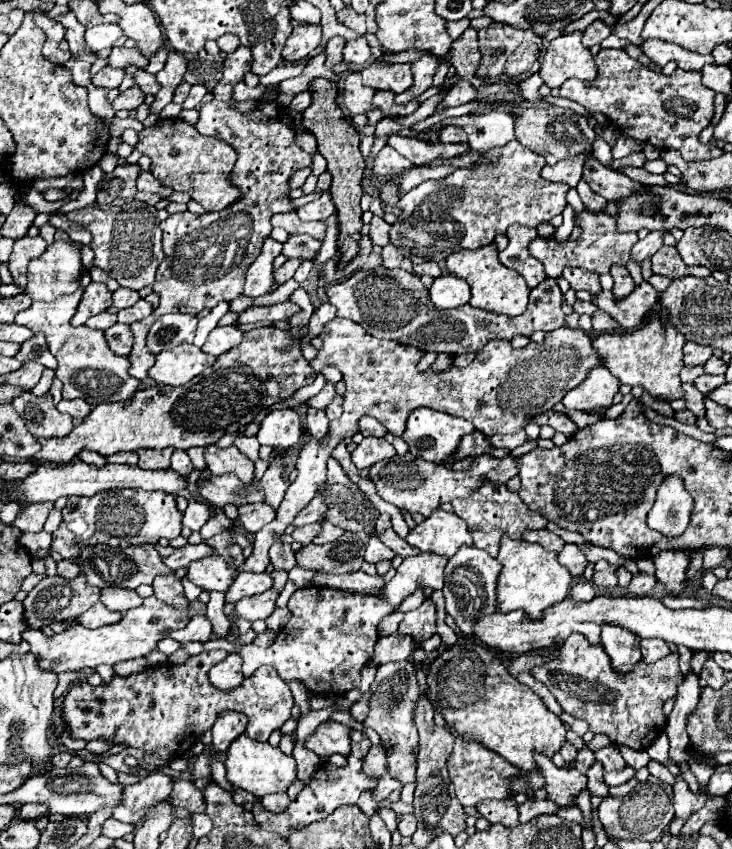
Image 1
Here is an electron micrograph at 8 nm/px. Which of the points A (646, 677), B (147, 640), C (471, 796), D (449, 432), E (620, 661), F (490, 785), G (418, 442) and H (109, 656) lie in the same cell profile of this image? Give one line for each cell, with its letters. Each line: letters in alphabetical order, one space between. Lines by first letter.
A
B H
C F
D G
E

